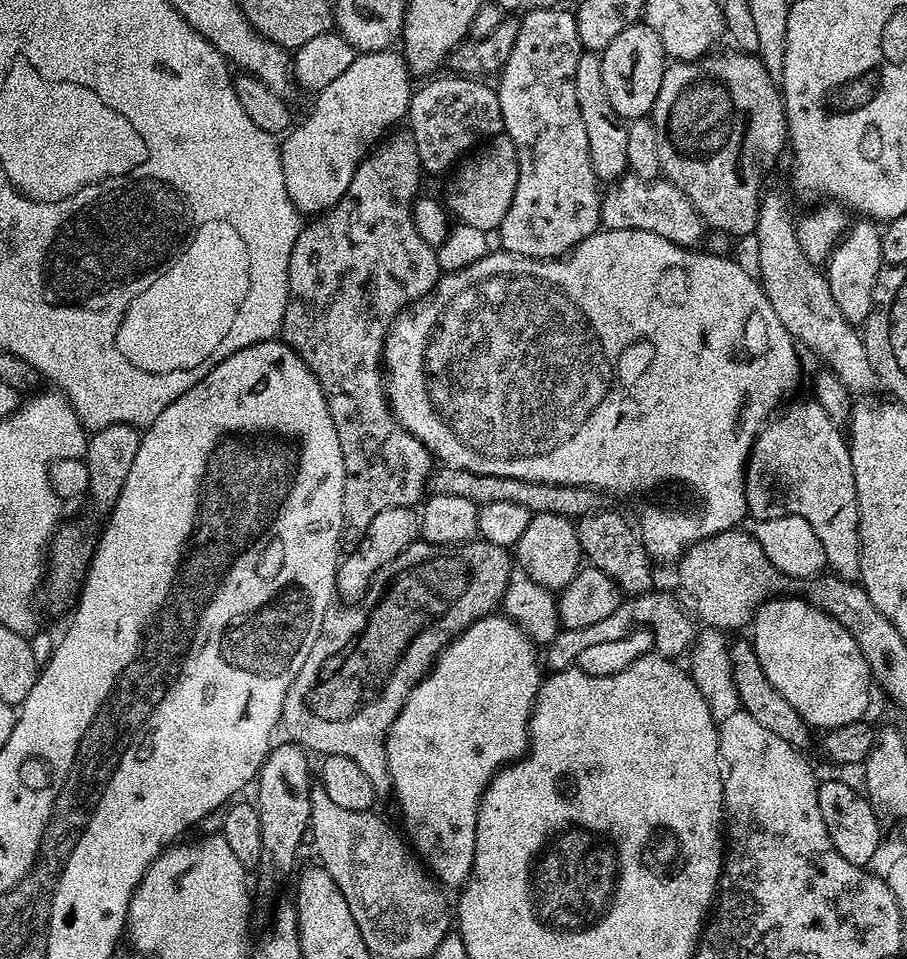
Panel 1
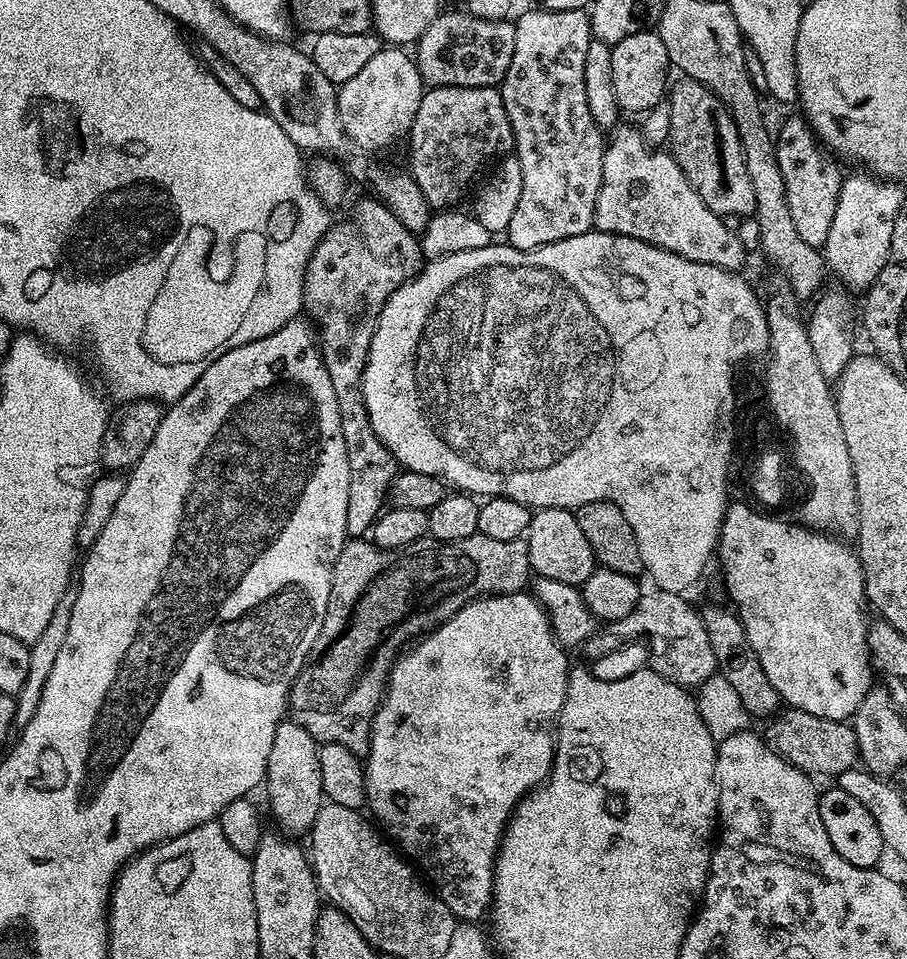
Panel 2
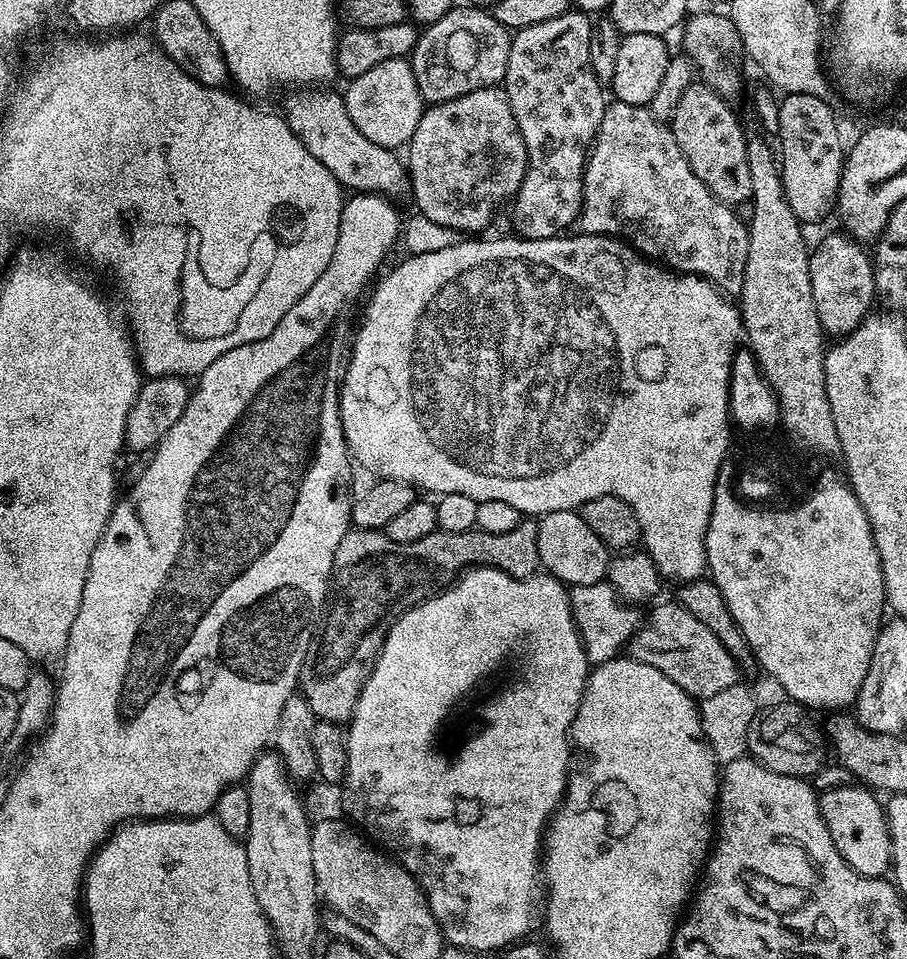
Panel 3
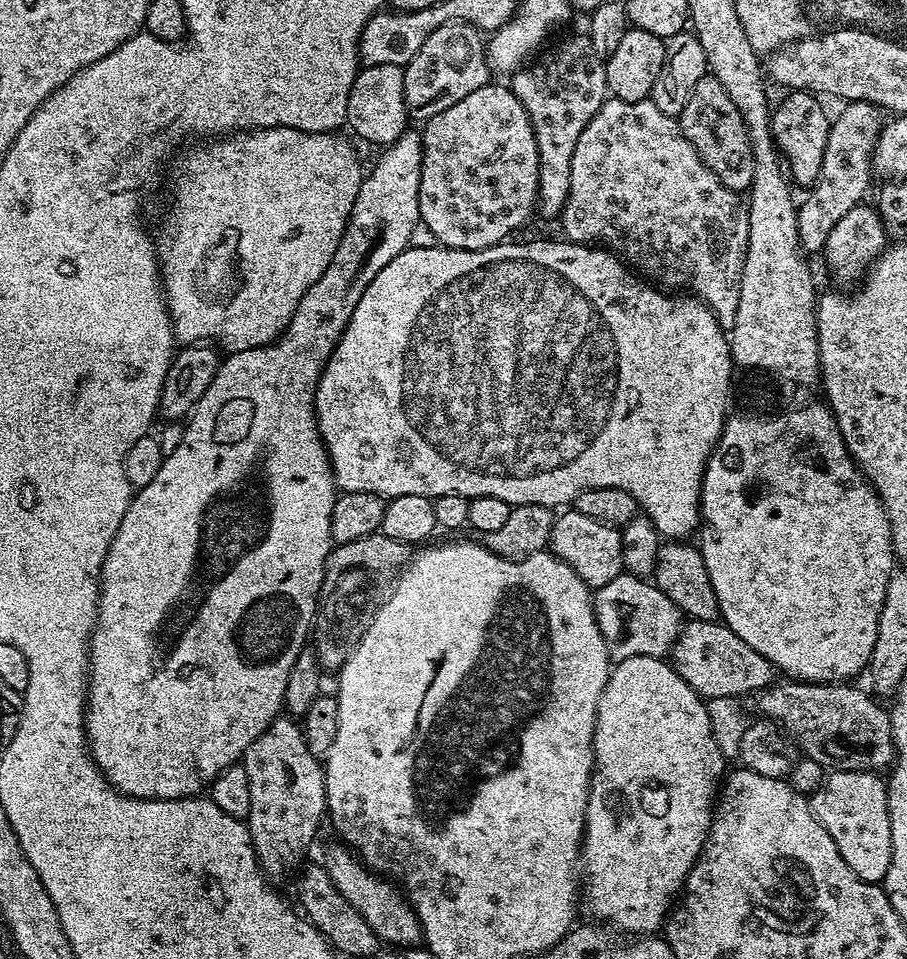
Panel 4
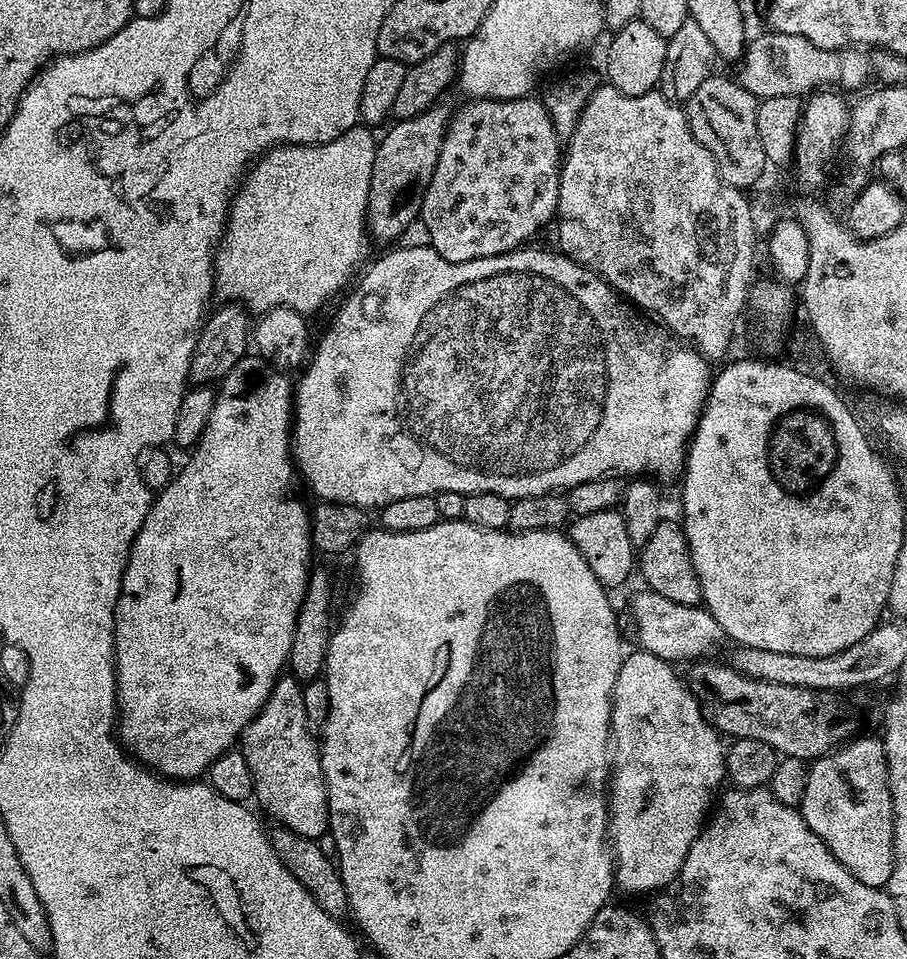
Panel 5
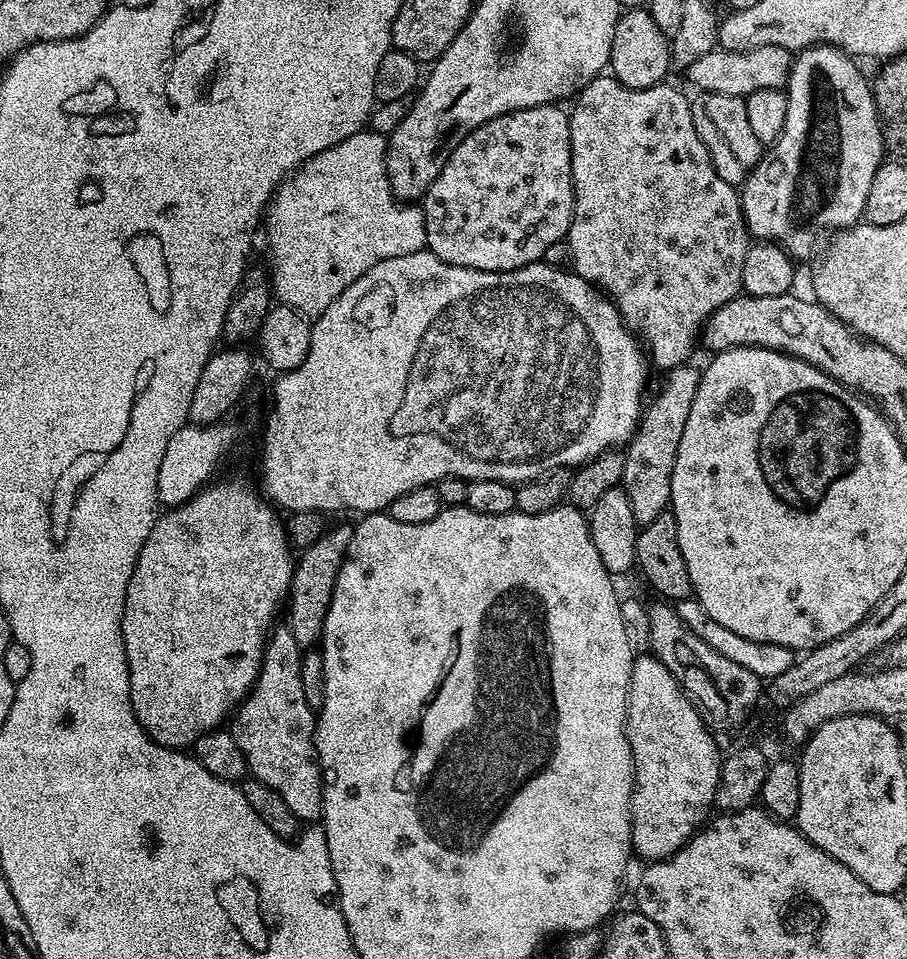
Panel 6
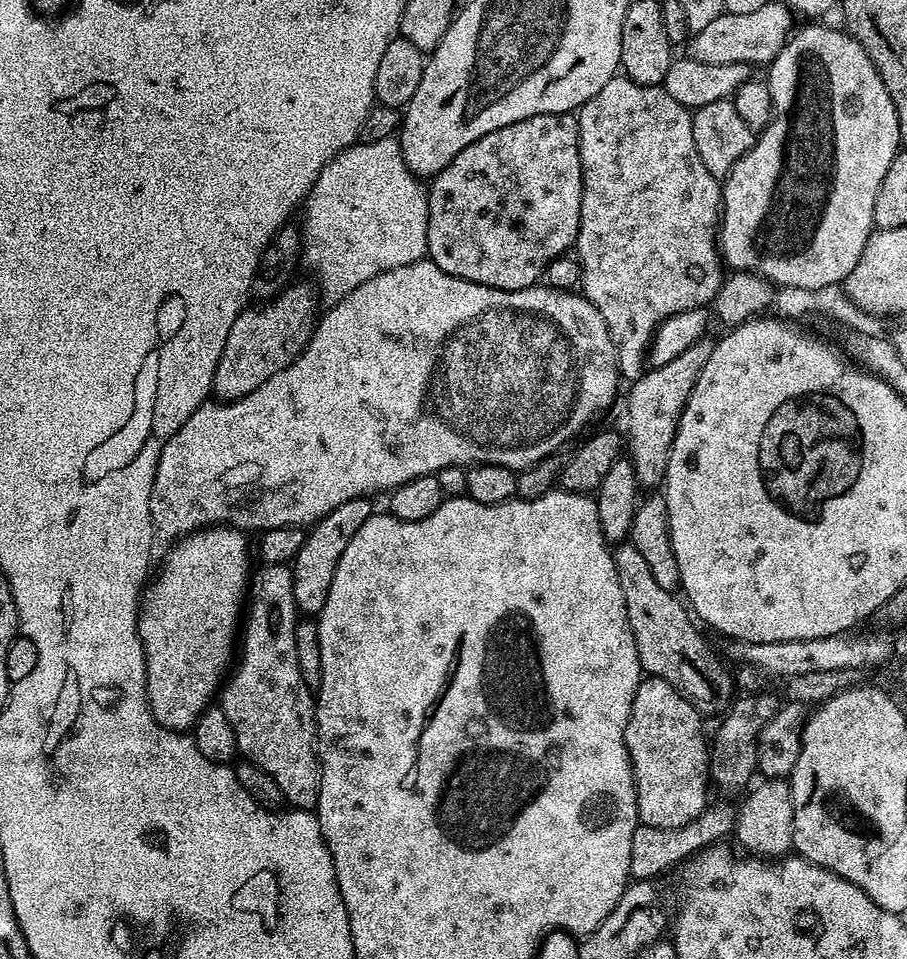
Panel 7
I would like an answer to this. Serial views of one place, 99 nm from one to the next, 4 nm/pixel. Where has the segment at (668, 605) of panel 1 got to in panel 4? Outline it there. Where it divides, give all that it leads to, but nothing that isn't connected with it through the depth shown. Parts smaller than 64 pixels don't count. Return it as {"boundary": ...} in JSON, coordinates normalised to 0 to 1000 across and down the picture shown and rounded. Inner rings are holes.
{"boundary":[[[760,645],[750,656],[739,688],[746,703],[777,731],[802,726],[820,728],[824,722],[837,723],[854,710],[851,691],[789,647]]]}

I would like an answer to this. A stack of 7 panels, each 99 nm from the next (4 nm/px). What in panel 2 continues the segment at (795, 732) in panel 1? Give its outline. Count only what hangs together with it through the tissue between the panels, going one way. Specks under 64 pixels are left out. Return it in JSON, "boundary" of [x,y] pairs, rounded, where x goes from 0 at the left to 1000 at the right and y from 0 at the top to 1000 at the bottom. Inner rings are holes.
{"boundary":[[[781,630],[771,635],[772,647],[778,653],[778,665],[783,665],[783,675],[787,678],[793,704],[805,711],[826,748],[850,749],[861,741],[860,725],[858,719],[853,719],[849,707],[845,707],[845,699],[840,699],[840,690],[836,690],[836,682],[831,682],[831,674],[827,674],[827,665],[822,665],[815,641],[806,633],[803,634],[794,630]]]}

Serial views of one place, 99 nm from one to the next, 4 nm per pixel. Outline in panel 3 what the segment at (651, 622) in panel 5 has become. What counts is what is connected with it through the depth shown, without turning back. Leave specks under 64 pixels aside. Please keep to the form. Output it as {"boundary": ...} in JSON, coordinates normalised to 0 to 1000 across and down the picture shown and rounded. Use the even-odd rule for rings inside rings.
{"boundary":[[[669,607],[650,611],[632,609],[626,623],[631,629],[631,643],[635,650],[635,656],[639,658],[649,693],[667,692],[680,687],[691,677],[697,662],[706,656],[707,635],[685,626],[684,620]]]}

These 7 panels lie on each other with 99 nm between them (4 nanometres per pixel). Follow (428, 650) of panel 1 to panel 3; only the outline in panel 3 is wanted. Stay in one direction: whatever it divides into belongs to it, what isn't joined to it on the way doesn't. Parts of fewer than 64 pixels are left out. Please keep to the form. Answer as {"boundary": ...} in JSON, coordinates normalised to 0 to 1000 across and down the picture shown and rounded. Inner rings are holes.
{"boundary":[[[587,540],[574,541],[567,553],[558,553],[558,557],[536,557],[528,553],[518,555],[479,554],[470,557],[470,561],[461,561],[461,565],[434,565],[422,554],[412,551],[389,550],[373,565],[373,574],[366,578],[366,602],[362,604],[362,625],[357,632],[351,652],[351,658],[340,677],[340,685],[331,699],[329,717],[342,732],[342,740],[350,751],[363,751],[366,755],[378,756],[387,752],[388,741],[397,727],[397,721],[410,694],[415,691],[415,683],[421,678],[423,666],[432,656],[439,643],[452,637],[458,630],[464,630],[473,621],[490,616],[508,596],[533,590],[548,592],[567,603],[580,603],[592,600],[595,592],[593,578],[594,545]]]}

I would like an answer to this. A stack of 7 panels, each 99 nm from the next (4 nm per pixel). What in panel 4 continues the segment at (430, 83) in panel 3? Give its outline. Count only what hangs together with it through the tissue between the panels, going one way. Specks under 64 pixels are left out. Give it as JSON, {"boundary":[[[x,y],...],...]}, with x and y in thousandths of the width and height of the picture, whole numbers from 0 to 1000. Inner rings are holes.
{"boundary":[[[504,21],[483,27],[483,31],[479,31],[479,35],[474,35],[474,40],[470,40],[465,52],[461,52],[461,56],[456,56],[456,60],[452,60],[452,65],[444,68],[444,73],[450,124],[454,127],[459,127],[459,125],[470,127],[474,123],[479,123],[479,119],[487,119],[487,115],[501,111],[501,106],[509,106],[509,102],[514,102],[514,98],[523,98],[523,94],[536,90],[545,79],[545,72],[538,65],[535,34],[530,33],[528,29]]]}

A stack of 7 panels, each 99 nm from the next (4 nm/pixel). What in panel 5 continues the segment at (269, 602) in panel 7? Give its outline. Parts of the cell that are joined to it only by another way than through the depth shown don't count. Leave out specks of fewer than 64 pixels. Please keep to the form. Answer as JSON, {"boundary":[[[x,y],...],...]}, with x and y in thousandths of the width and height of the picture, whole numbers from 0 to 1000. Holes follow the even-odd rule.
{"boundary":[[[310,704],[287,737],[287,742],[269,758],[262,773],[262,783],[271,790],[271,799],[276,799],[281,837],[287,837],[304,854],[308,862],[319,863],[324,865],[324,870],[352,877],[353,871],[362,868],[362,825],[355,807],[353,778],[350,769],[344,769],[347,766],[345,760],[340,758],[337,740],[333,736],[334,723],[332,710],[325,705]]]}

